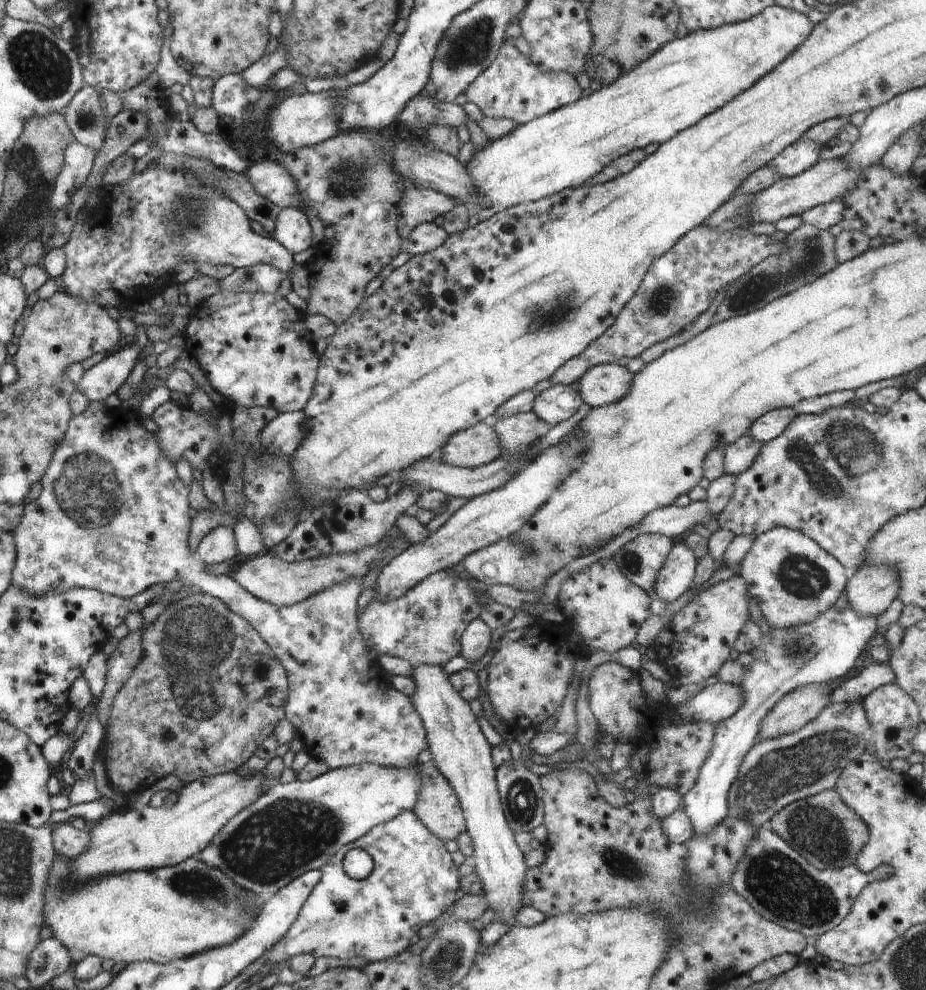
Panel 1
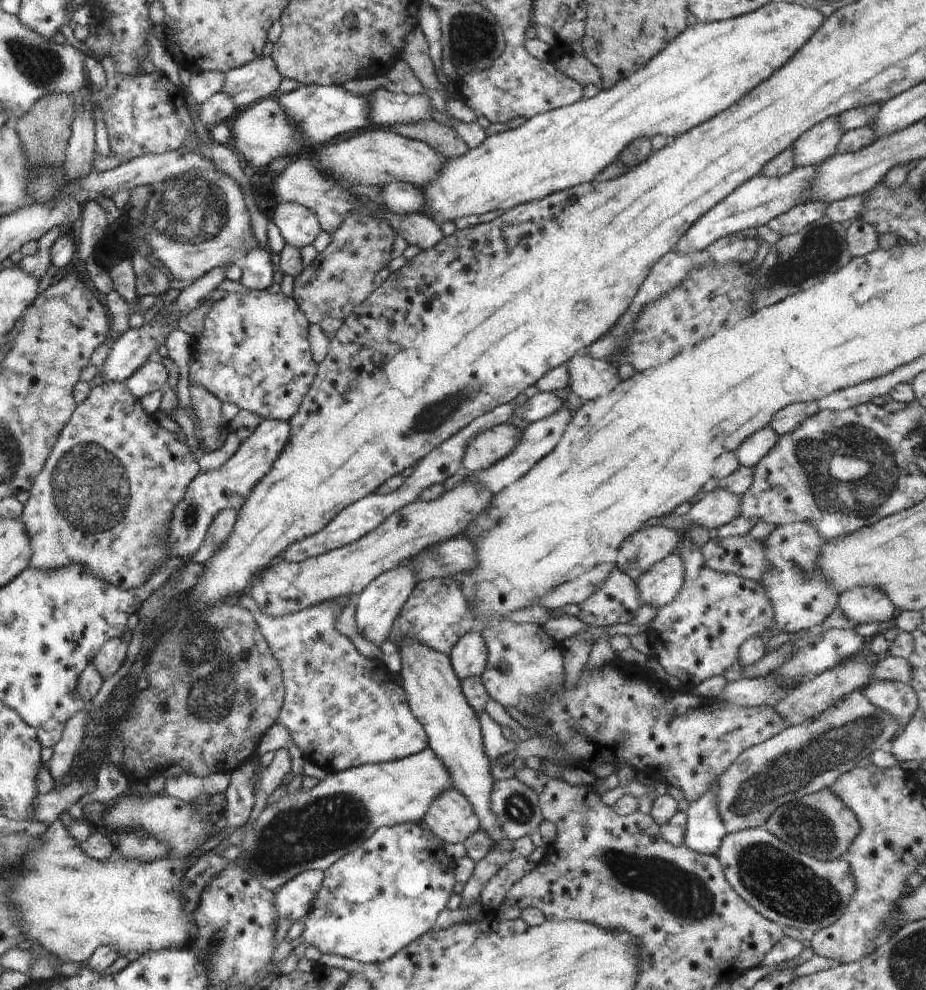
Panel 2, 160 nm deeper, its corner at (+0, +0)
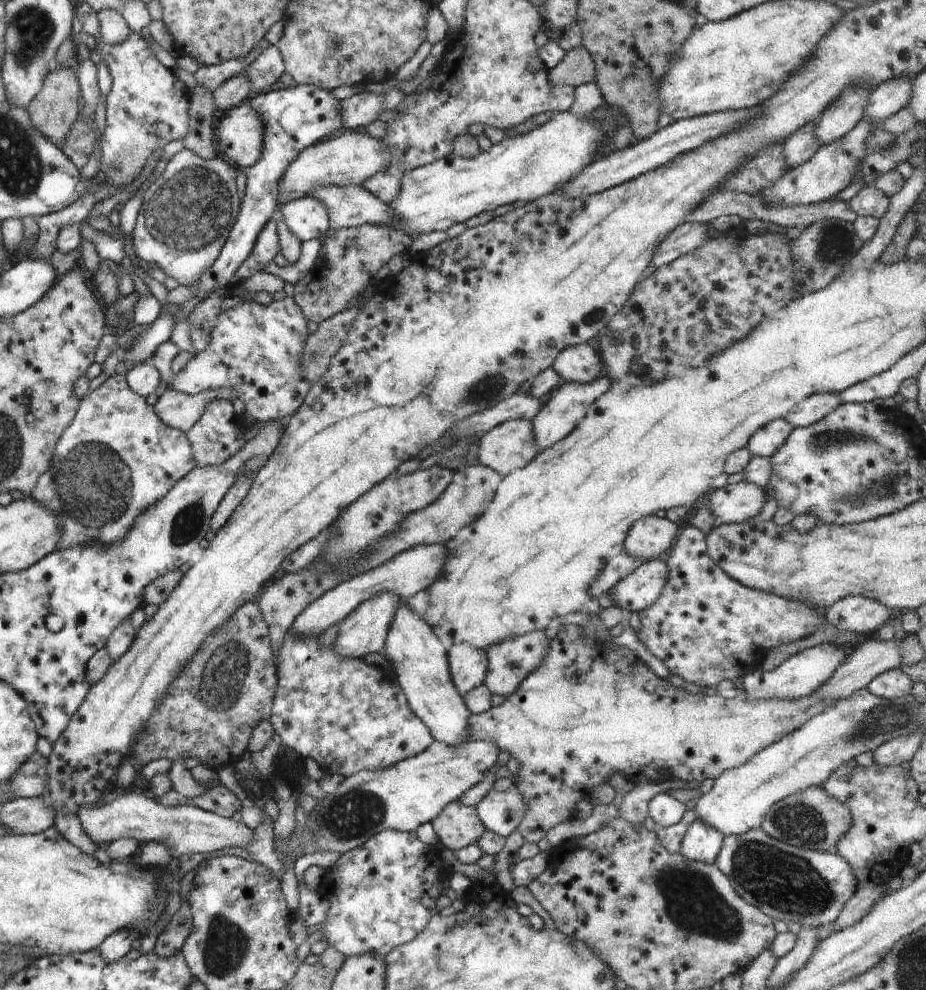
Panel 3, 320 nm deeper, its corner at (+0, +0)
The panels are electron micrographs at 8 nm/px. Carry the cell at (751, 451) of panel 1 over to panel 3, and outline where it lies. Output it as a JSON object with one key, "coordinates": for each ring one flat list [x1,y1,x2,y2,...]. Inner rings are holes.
{"coordinates":[[784,417,773,420,750,437,747,447,753,456,770,458,793,430,793,426]]}

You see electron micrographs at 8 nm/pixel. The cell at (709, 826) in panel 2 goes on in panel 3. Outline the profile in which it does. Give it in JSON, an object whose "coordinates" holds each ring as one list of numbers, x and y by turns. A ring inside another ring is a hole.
{"coordinates":[[697,818,682,839,681,853,691,861,715,864,723,840,722,833]]}

